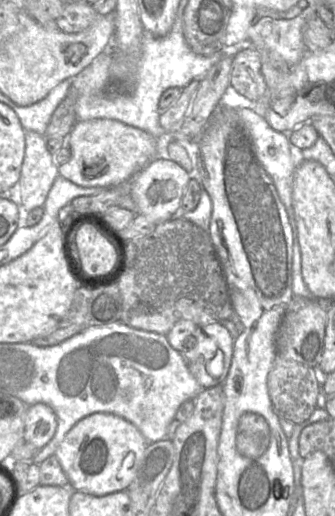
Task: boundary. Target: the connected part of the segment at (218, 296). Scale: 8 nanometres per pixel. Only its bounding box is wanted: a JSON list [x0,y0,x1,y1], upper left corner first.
[32,216,235,346]

